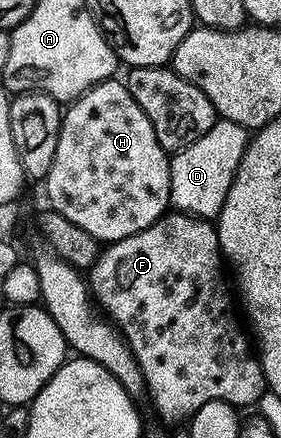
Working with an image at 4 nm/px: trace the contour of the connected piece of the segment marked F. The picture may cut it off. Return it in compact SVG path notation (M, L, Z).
M178 211L164 213L149 227L145 227L145 231L137 231L125 239L110 242L99 253L96 261L89 268L89 292L111 325L123 334L123 340L130 347L132 355L134 355L143 372L144 383L147 385L146 396L148 398L151 397L151 405L156 409L154 412L164 422L166 420L179 421L182 417L183 420L190 418L192 413L196 413L200 407L210 401L227 401L236 407L242 407L242 405L254 406L265 391L263 367L259 363L258 356L253 352L253 345L249 340L248 334L246 332L243 334L239 329L226 329L225 326L219 325L222 321L231 321L235 317L234 311L231 310L231 293L227 290L227 281L229 285L229 277L225 272L225 258L219 252L219 236L215 234L214 224L210 220L193 217L189 213Z

